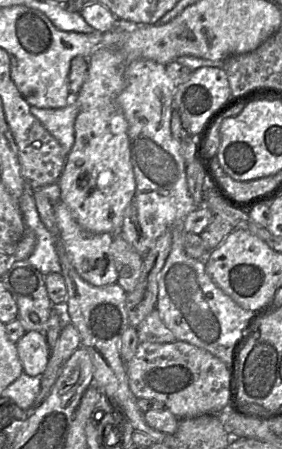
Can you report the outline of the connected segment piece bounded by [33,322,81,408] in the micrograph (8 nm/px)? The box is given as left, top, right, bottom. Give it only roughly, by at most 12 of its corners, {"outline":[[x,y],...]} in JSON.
{"outline":[[65,322],[51,349],[33,408],[49,395],[69,357],[81,346],[75,325]]}

